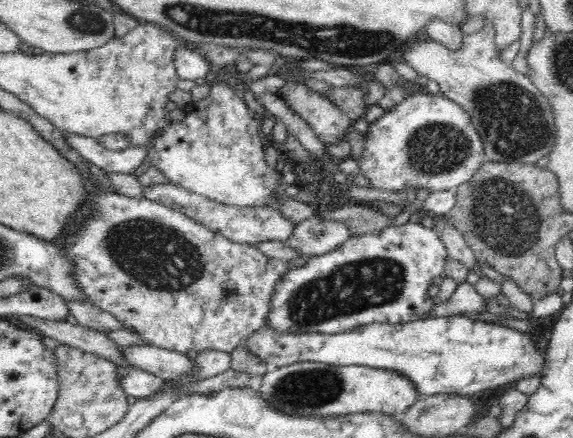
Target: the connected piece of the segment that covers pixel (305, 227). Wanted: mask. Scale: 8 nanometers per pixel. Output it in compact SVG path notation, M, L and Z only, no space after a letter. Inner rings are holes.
M314 215L297 223L291 237L284 242L305 257L325 255L343 245L350 237L348 226L342 222L322 220Z

